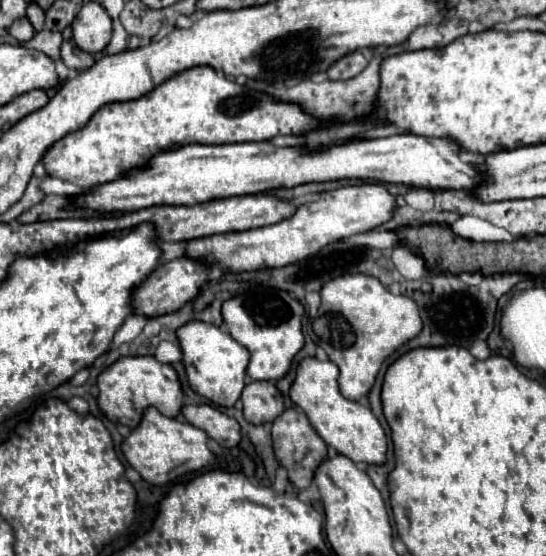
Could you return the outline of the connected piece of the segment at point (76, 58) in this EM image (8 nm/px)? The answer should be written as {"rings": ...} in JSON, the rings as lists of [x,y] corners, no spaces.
{"rings":[[[63,41],[61,59],[71,71],[85,71],[85,69],[93,67],[93,63],[95,63],[93,55],[77,49],[77,45],[73,45],[73,41]]]}

